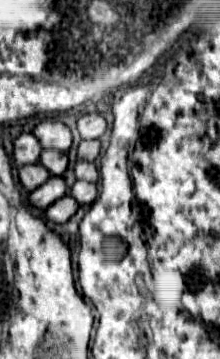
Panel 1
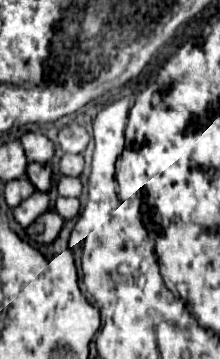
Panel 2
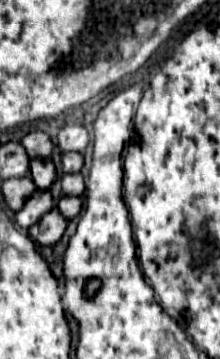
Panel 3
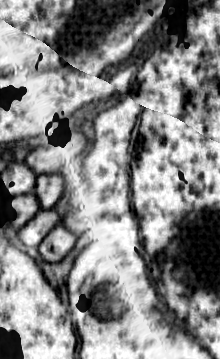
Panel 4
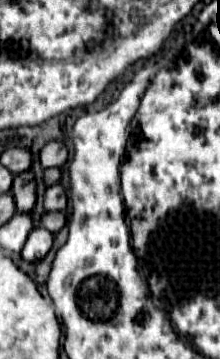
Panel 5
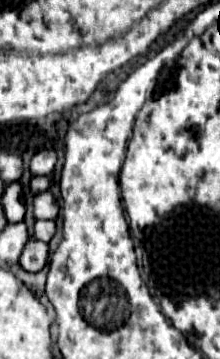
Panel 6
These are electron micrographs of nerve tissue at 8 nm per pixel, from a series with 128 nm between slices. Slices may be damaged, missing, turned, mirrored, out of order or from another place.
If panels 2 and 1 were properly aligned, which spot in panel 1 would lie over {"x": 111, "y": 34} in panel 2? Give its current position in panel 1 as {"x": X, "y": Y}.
{"x": 120, "y": 26}

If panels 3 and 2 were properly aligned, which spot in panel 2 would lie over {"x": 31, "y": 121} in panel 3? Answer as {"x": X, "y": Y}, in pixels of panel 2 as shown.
{"x": 22, "y": 129}

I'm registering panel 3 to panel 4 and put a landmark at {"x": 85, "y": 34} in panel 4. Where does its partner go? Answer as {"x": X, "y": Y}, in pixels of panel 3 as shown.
{"x": 98, "y": 44}

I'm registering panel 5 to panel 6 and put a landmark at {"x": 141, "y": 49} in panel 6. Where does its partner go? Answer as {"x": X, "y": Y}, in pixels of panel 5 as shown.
{"x": 141, "y": 49}

